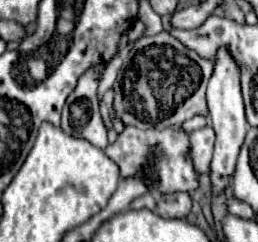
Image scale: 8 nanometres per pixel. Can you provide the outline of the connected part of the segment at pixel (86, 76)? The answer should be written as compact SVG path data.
M92 66L78 78L74 92L68 96L64 104L60 128L66 134L74 138L82 138L92 146L104 150L108 146L108 138L106 138L106 128L100 118L98 98L96 98L98 80L102 76L100 72L102 72L100 66Z

